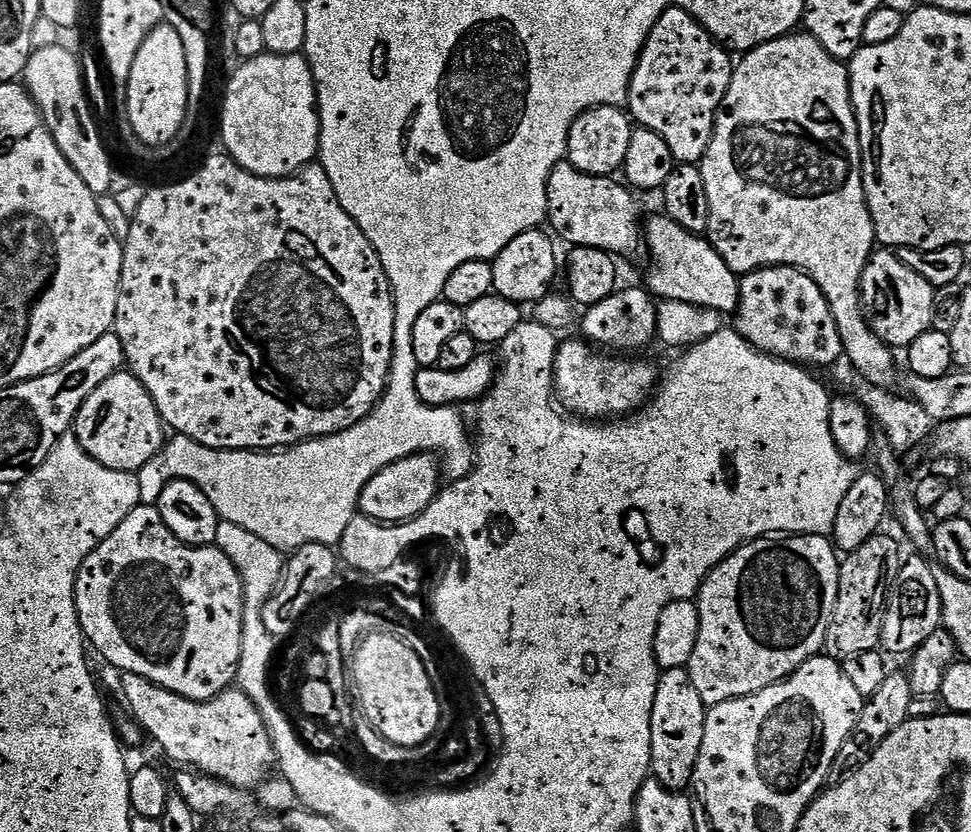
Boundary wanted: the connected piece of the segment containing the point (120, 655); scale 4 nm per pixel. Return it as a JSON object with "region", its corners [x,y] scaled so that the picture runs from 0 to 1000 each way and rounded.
{"region":[[[145,608],[139,611],[113,642],[113,647],[106,649],[90,671],[84,675],[82,689],[78,691],[78,732],[82,739],[82,756],[87,760],[87,768],[96,780],[103,782],[103,788],[111,798],[125,803],[125,809],[133,813],[145,813],[161,822],[165,827],[175,829],[193,841],[219,841],[230,832],[236,831],[244,816],[244,803],[249,786],[250,745],[251,745],[251,702],[245,684],[239,678],[238,672],[226,657],[199,659],[189,654],[167,627],[164,609]]]}

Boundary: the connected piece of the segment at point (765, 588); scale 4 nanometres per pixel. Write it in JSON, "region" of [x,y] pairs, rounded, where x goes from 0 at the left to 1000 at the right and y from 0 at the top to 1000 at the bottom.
{"region":[[[812,642],[806,647],[784,647],[775,649],[753,663],[743,678],[722,700],[721,710],[715,718],[715,725],[719,733],[719,772],[715,776],[715,786],[711,786],[709,797],[709,814],[715,820],[715,829],[719,829],[719,839],[727,849],[743,846],[749,841],[759,841],[765,837],[771,837],[778,832],[784,832],[787,827],[800,822],[802,817],[809,817],[817,808],[828,799],[837,788],[849,784],[851,772],[851,757],[855,757],[855,743],[859,743],[859,731],[863,724],[863,709],[865,708],[865,679],[866,669],[863,659],[852,643],[825,644]]]}

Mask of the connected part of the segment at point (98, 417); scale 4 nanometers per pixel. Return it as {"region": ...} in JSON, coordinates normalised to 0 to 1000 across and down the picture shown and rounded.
{"region":[[[131,445],[122,446],[109,454],[109,459],[105,459],[105,464],[101,464],[101,469],[97,469],[93,478],[89,478],[76,511],[78,529],[89,541],[89,546],[93,546],[93,550],[97,550],[105,560],[123,567],[143,569],[146,560],[164,548],[171,532],[169,519],[171,520],[171,511],[165,501],[159,478],[154,478],[150,464],[146,464],[146,459],[142,459],[142,454]]]}

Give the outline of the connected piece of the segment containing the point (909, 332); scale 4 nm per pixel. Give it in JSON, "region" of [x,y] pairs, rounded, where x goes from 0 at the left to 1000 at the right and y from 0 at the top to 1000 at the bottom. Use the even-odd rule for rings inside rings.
{"region":[[[906,300],[895,313],[887,338],[886,349],[890,358],[891,371],[896,376],[898,395],[920,421],[934,419],[936,413],[960,394],[962,358],[964,352],[937,320],[928,315],[926,306],[919,300]]]}

